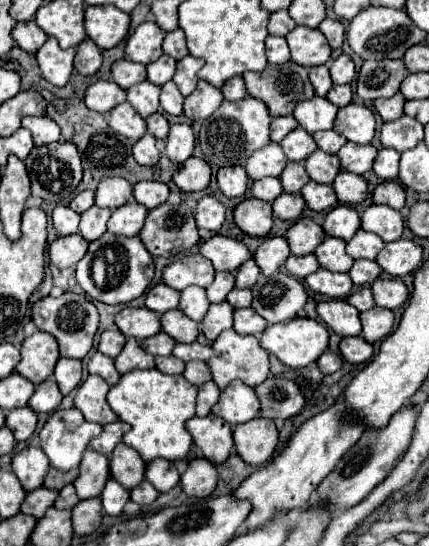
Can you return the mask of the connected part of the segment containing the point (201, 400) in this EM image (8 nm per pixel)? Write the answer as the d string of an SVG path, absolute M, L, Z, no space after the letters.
M211 380L197 386L197 416L207 416L211 412L211 406L219 400L219 394L219 388Z

